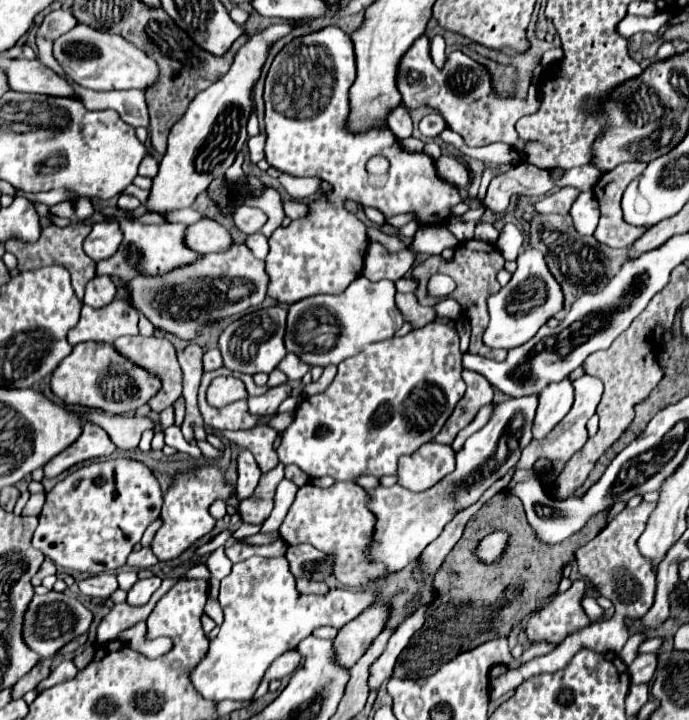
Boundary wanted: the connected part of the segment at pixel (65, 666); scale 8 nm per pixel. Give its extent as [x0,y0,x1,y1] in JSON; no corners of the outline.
[37,660,77,692]

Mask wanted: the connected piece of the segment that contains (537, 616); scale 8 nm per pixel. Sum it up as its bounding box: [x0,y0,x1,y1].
[525,578,591,644]

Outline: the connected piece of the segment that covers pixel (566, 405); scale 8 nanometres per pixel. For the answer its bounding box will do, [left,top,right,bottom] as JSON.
[533,378,573,440]

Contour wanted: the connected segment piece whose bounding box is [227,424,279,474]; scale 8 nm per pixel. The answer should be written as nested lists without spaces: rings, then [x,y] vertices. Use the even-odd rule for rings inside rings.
[[[259,424],[259,426],[249,428],[249,430],[231,430],[231,432],[227,432],[229,442],[253,452],[253,456],[255,456],[257,464],[261,466],[263,474],[279,464],[277,452],[273,450],[275,438],[277,438],[277,432],[269,424]]]

